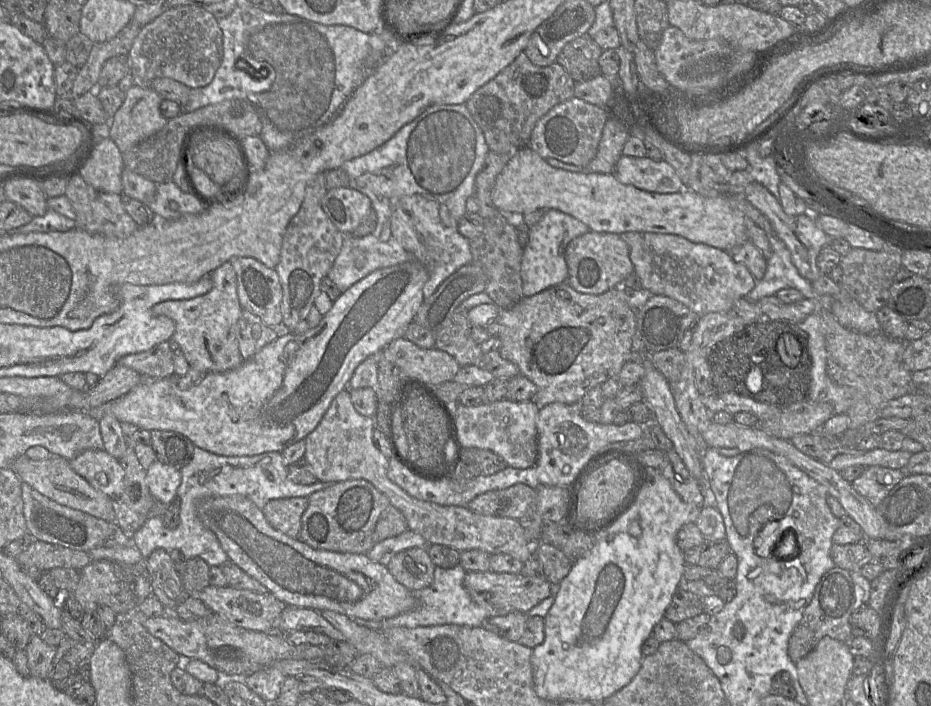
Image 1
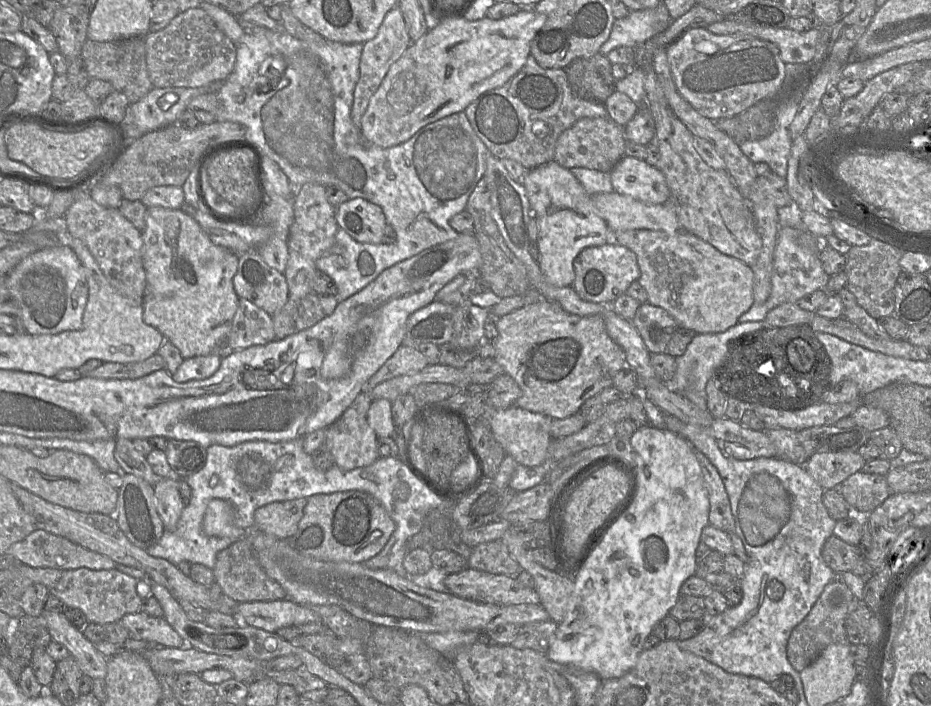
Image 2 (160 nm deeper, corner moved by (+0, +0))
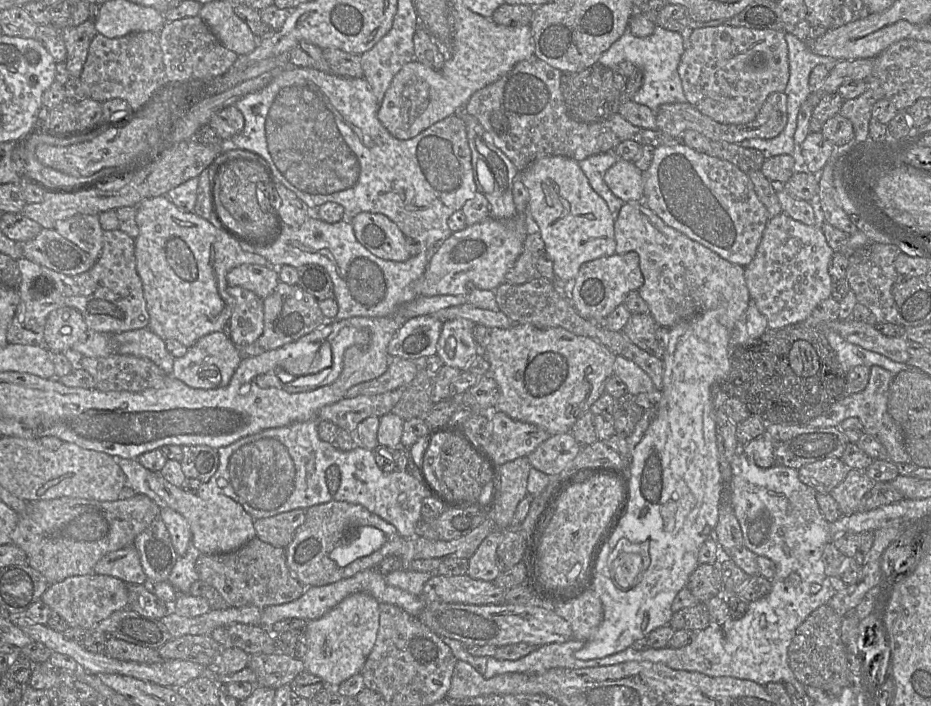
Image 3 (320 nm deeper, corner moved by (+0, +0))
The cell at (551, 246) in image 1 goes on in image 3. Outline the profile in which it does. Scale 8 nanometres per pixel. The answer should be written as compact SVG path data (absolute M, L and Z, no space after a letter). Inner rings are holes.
M540 156L520 172L520 177L529 193L529 216L539 227L546 255L553 262L556 280L570 285L583 263L616 253L615 218L606 201L593 190L576 160L565 156Z

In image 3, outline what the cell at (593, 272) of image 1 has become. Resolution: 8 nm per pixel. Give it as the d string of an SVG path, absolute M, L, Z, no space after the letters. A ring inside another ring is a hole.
M637 252L615 253L583 263L575 280L568 286L566 294L570 296L580 316L604 326L605 318L618 305L624 303L629 292L639 290L643 283L644 277Z

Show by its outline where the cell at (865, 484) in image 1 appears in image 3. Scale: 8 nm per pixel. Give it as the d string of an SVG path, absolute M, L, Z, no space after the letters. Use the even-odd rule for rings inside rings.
M851 469L846 478L830 494L836 500L843 515L860 509L863 497L874 487L875 481L868 477L865 470Z

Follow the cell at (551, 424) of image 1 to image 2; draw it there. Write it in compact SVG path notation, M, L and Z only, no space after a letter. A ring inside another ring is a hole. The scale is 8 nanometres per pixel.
M646 425L636 429L630 437L630 443L638 454L638 465L635 465L637 470L637 492L634 502L607 532L603 541L590 555L577 578L574 580L574 589L568 599L564 618L557 624L554 640L545 654L548 660L553 663L595 673L601 680L620 678L635 666L639 654L643 651L643 643L646 637L652 633L655 625L666 617L671 608L676 604L680 596L680 587L684 581L695 575L697 566L697 558L695 556L696 549L701 541L703 528L710 525L710 501L708 490L704 483L696 451L689 441L668 429L658 429L651 425Z

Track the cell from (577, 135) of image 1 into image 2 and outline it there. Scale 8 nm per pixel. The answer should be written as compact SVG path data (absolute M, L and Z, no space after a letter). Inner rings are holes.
M609 116L606 118L582 118L559 136L553 161L568 169L584 167L602 172L611 172L625 155L627 141L623 128L610 119Z

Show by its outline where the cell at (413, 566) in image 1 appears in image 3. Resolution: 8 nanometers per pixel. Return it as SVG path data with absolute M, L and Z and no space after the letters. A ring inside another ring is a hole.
M331 500L306 509L306 519L286 547L287 565L305 587L323 586L350 578L377 566L388 556L402 559L402 567L414 557L414 538L404 538L389 522L364 506Z

